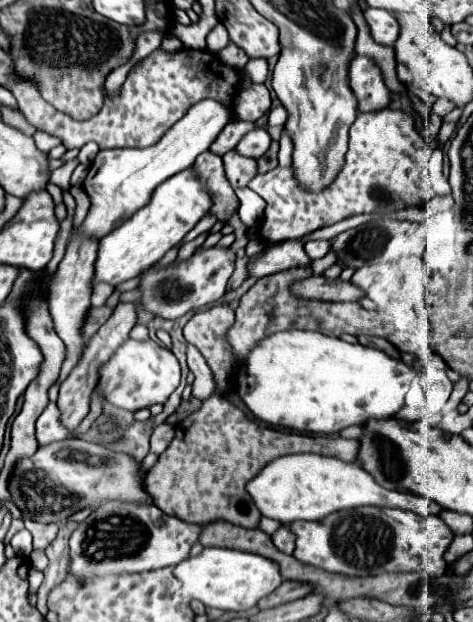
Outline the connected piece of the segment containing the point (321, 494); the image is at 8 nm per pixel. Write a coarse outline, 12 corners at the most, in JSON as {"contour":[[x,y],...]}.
{"contour":[[315,453],[267,463],[247,493],[263,517],[317,521],[361,505],[435,517],[357,463]]}

